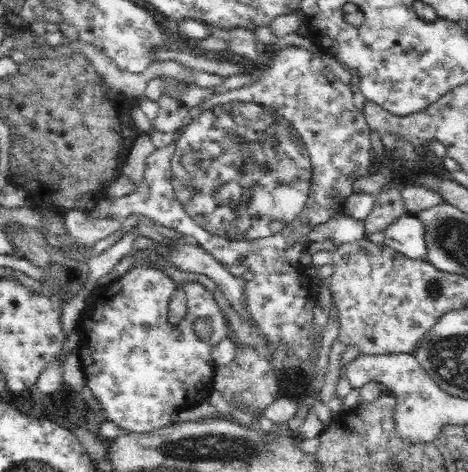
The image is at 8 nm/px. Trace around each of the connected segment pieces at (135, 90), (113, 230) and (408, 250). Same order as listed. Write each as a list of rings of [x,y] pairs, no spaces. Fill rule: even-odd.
[[[79,41],[72,43],[72,46],[84,51],[84,53],[88,53],[88,57],[92,59],[92,64],[98,76],[101,76],[112,90],[122,93],[127,98],[142,97],[144,95],[144,90],[146,90],[148,82],[152,79],[151,74],[132,73],[122,70],[108,58],[105,58],[103,54],[95,52],[89,46],[81,46]]]
[[[75,209],[69,211],[66,227],[70,229],[74,240],[81,242],[81,244],[96,243],[102,238],[108,238],[108,236],[114,237],[120,228],[119,219],[102,218],[96,222],[85,222],[86,213]]]
[[[402,214],[385,231],[385,242],[398,252],[414,260],[428,259],[428,231],[419,214]]]

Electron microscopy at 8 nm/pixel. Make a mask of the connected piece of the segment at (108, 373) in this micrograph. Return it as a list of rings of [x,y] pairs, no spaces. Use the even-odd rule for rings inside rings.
[[[134,268],[130,270],[124,276],[120,277],[118,281],[109,283],[105,288],[97,286],[92,291],[92,295],[86,299],[86,310],[82,318],[81,326],[78,329],[80,335],[79,347],[77,353],[81,362],[81,368],[84,371],[86,382],[92,391],[92,400],[94,404],[88,404],[85,402],[82,406],[82,414],[78,416],[78,420],[81,425],[96,436],[99,436],[101,423],[103,421],[114,422],[121,430],[128,430],[128,432],[142,432],[152,430],[152,428],[162,428],[170,423],[171,410],[177,409],[178,407],[184,406],[195,406],[198,402],[206,399],[208,392],[212,390],[211,382],[215,363],[211,357],[211,352],[217,346],[217,344],[226,336],[230,331],[226,315],[222,312],[218,302],[214,299],[214,295],[204,284],[200,282],[184,282],[184,291],[186,297],[186,314],[178,324],[173,325],[168,322],[168,312],[170,310],[170,300],[172,300],[172,294],[175,292],[176,284],[172,278],[164,275],[159,269],[154,268]],[[203,322],[207,326],[208,334],[206,338],[200,337],[196,324]]]

